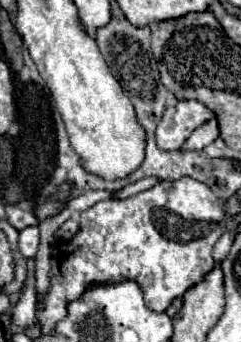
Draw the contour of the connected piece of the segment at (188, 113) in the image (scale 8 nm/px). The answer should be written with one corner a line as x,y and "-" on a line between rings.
179,101
175,107
167,107
155,131
157,147
161,147
161,151
179,149
187,137
209,119
213,119
213,111
197,101

